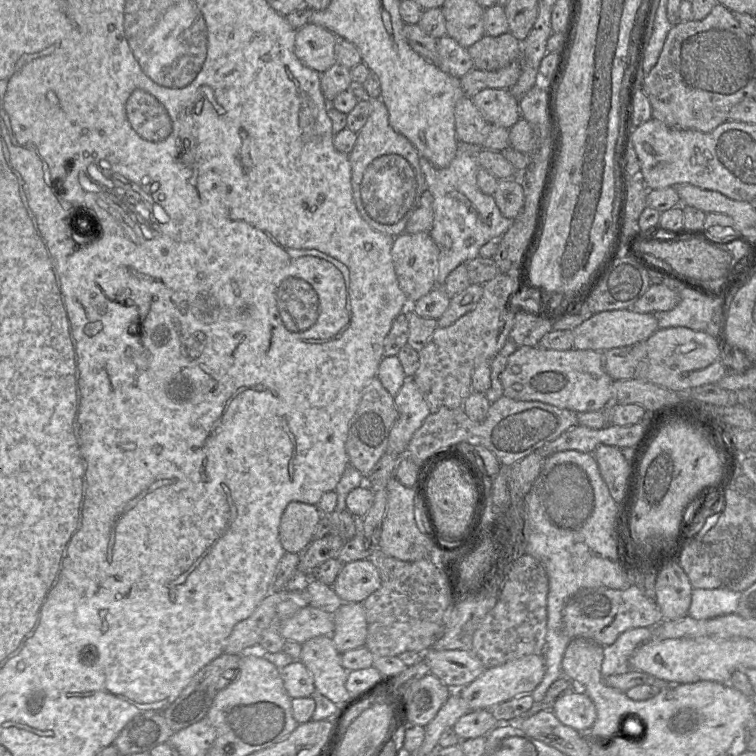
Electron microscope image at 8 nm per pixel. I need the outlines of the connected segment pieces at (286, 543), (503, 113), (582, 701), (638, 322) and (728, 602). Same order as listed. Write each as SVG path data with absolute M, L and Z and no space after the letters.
M290 502L284 510L279 527L279 538L286 553L300 554L313 540L323 514L316 505Z
M485 88L471 100L488 123L509 129L521 118L519 101L509 90Z
M573 682L555 700L552 711L562 724L581 733L589 733L597 717L592 700Z
M631 309L603 311L572 330L573 348L578 350L607 351L645 341L659 329L654 313L638 313Z
M730 587L715 589L693 588L688 616L696 620L702 620L734 614L736 613L741 593Z

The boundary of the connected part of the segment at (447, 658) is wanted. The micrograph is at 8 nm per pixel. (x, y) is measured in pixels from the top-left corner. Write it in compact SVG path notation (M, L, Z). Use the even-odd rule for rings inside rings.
M435 650L423 653L430 673L451 690L459 690L478 678L486 668L472 650Z

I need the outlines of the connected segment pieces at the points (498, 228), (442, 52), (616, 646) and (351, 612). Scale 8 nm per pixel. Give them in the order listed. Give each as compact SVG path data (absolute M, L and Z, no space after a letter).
M458 142L455 157L445 168L434 167L419 156L427 190L433 197L434 219L428 232L439 249L436 286L443 287L448 275L460 264L479 256L480 248L491 239L499 239L512 225L513 219L505 218L492 195L481 192L477 185L477 161L479 146Z
M448 35L437 39L437 52L439 56L438 68L451 76L460 78L474 68L467 48Z
M638 627L623 632L616 641L603 649L602 678L627 671L628 659L643 643L652 638L652 628Z
M342 603L334 613L334 624L332 640L340 654L365 646L368 628L362 603Z

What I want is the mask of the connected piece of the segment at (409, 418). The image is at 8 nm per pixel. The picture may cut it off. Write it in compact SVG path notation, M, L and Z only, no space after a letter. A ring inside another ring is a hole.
M413 378L405 380L394 403L397 419L389 432L386 452L404 456L412 436L430 415L430 408Z

